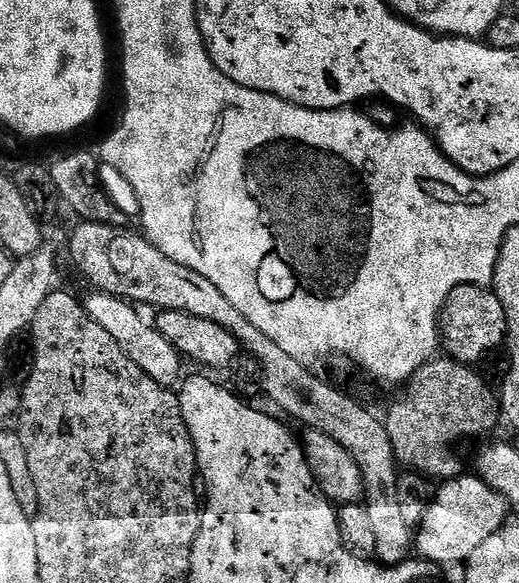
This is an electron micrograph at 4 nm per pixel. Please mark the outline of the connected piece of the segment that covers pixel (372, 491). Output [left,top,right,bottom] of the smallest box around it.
[68,222,416,566]

